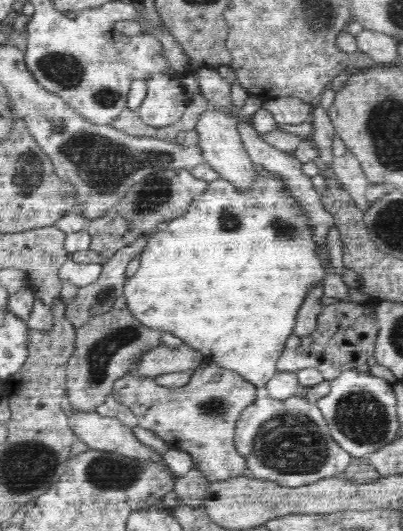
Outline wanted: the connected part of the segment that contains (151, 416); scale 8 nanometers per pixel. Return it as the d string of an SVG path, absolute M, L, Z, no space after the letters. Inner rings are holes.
M204 363L194 370L184 387L163 387L154 378L133 373L115 381L112 396L138 416L138 425L156 433L170 448L190 454L206 480L217 482L248 473L245 457L237 452L234 434L241 413L253 405L259 394L255 385L237 372Z

